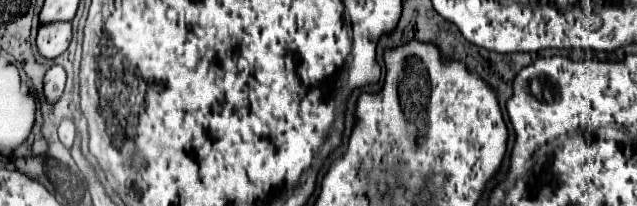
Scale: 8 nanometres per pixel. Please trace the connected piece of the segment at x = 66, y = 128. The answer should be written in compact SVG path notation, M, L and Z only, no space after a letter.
M64 120L58 128L58 134L60 134L60 142L66 146L66 148L72 148L72 142L74 142L74 124L70 120Z

